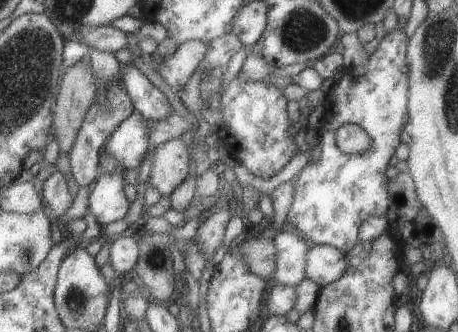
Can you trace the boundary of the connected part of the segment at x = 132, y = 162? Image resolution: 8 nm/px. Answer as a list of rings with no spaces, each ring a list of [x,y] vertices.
[[[133,110],[106,139],[104,147],[125,169],[140,165],[148,148],[147,119]]]

